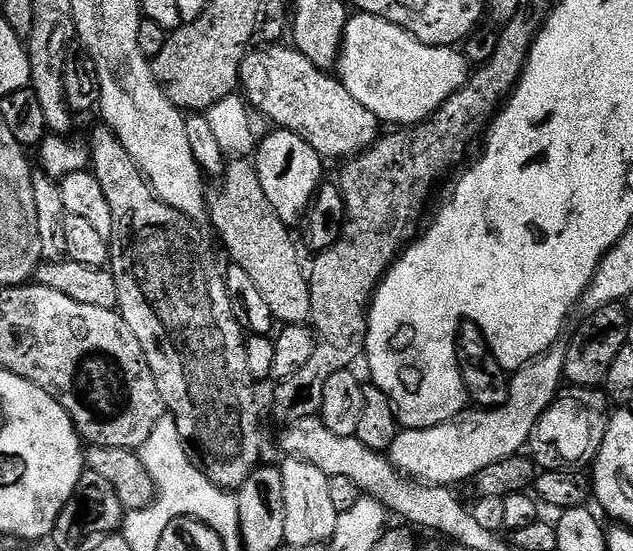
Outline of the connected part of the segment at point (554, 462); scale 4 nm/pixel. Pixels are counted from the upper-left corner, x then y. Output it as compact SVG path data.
M585 386L564 389L537 420L531 433L529 457L540 471L590 467L605 440L608 421L609 403L602 389Z

